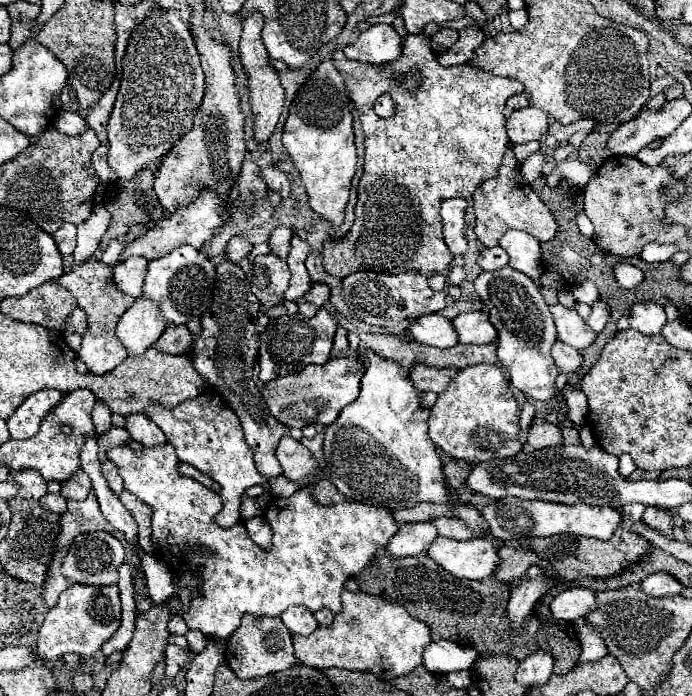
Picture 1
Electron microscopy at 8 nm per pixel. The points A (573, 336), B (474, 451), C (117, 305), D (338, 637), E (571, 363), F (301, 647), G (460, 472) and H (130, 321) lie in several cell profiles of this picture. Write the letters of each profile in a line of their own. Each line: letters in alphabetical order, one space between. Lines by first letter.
A
B
C
D F
E
G
H

